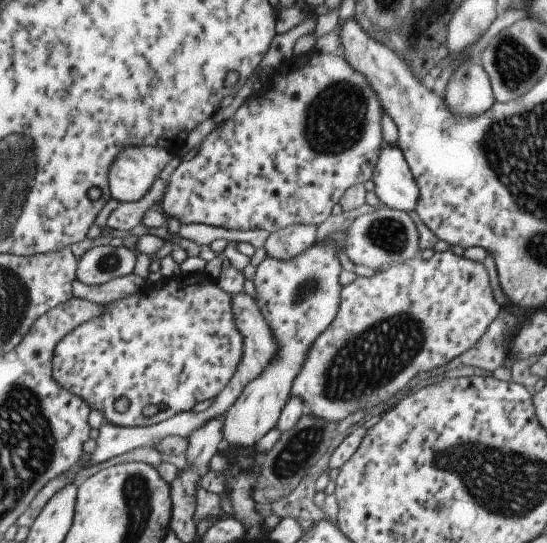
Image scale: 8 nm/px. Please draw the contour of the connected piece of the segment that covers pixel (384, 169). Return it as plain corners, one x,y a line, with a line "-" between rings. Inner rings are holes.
384,141
383,144
379,149
371,178
375,183
375,194
385,206
409,213
416,207
420,195
418,184
398,145
391,145

